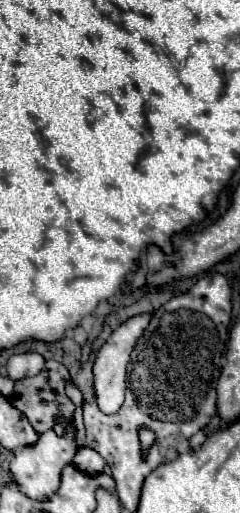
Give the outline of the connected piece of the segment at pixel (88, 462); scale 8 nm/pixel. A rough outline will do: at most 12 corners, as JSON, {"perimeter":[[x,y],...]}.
{"perimeter":[[89,448],[77,450],[73,466],[89,476],[101,474],[105,460]]}

